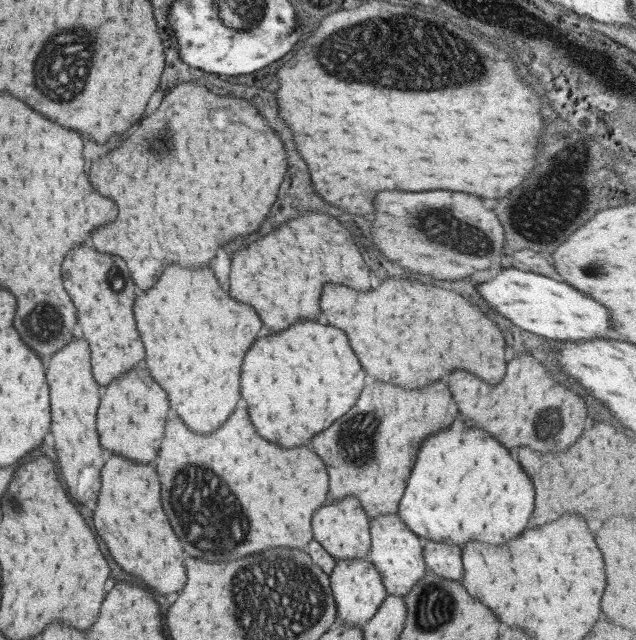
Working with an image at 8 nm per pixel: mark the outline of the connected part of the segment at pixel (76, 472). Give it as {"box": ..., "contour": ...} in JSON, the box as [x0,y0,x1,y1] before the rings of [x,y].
{"box":[46,338,106,504],"contour":[[[76,338],[70,344],[66,344],[64,350],[54,354],[48,366],[50,370],[46,372],[46,378],[50,386],[50,404],[52,404],[50,432],[54,436],[62,478],[72,498],[84,504],[88,504],[90,500],[96,502],[100,492],[100,472],[106,458],[104,450],[98,444],[98,432],[96,432],[96,410],[100,404],[100,388],[92,378],[90,348],[82,338]]]}

